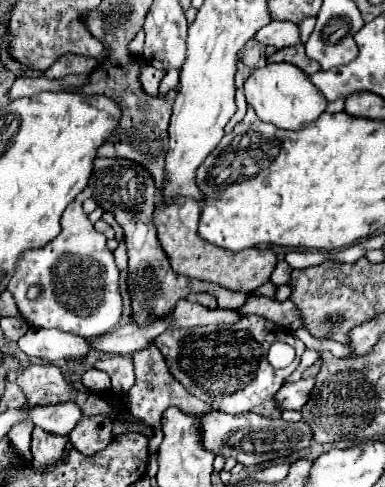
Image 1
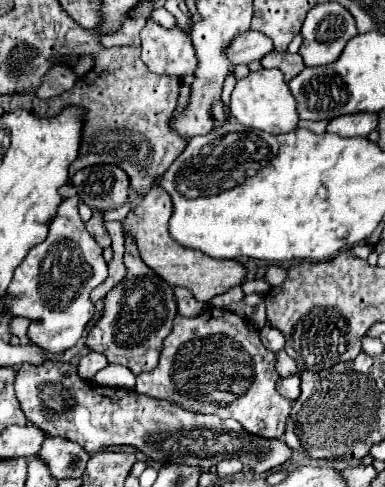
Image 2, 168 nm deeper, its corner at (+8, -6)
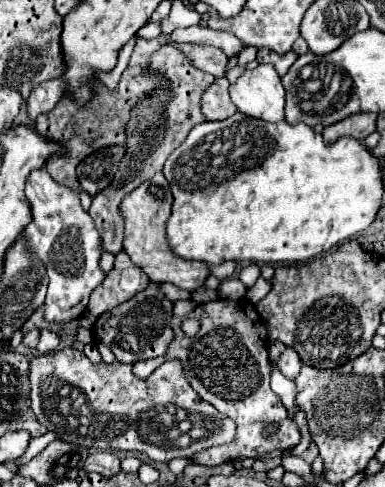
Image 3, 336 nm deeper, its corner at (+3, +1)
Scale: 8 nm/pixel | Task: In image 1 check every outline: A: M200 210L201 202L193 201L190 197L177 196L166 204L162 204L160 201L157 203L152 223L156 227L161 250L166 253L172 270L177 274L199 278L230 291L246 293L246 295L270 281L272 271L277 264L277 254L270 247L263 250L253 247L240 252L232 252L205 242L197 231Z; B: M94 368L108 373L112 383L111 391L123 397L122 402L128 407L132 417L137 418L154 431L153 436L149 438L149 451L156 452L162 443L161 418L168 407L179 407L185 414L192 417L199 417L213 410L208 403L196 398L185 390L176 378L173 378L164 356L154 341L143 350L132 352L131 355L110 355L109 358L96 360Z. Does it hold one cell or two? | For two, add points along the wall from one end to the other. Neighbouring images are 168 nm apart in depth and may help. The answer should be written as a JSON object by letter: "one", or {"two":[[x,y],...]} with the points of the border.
{"A":"one","B":{"two":[[131,355],[134,381],[122,396]]}}

